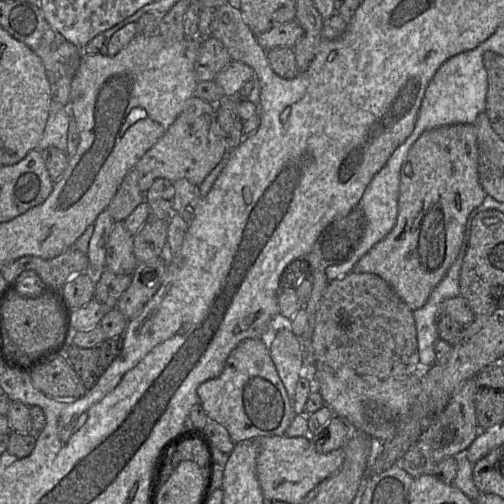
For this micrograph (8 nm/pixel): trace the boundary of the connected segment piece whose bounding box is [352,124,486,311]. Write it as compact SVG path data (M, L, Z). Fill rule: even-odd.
M452 124L426 130L409 149L400 170L394 227L358 260L352 271L380 276L412 311L421 308L457 259L467 218L473 209L482 204L485 195L478 176L478 147L474 125Z

